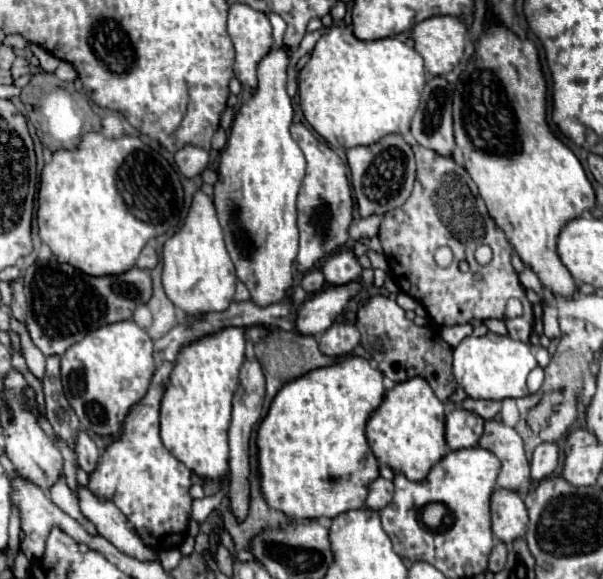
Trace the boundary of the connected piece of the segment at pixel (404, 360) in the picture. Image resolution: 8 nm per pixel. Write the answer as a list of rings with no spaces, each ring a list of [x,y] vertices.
[[[372,295],[360,309],[356,327],[362,335],[362,347],[372,355],[378,363],[378,369],[394,383],[406,381],[410,377],[424,377],[436,397],[442,403],[462,403],[466,399],[464,389],[454,383],[452,377],[452,347],[444,341],[442,345],[434,345],[434,331],[428,327],[418,327],[410,319],[406,319],[406,311],[386,295]]]

